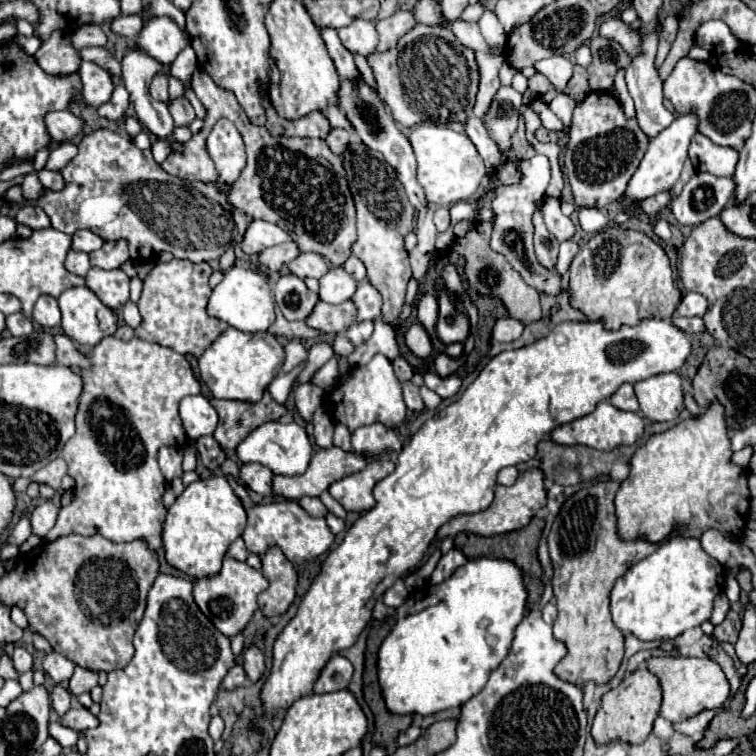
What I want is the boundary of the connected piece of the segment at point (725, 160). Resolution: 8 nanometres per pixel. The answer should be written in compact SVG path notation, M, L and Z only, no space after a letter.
M696 134L690 144L690 160L696 172L710 172L714 176L732 176L736 170L738 152L712 144L704 134Z

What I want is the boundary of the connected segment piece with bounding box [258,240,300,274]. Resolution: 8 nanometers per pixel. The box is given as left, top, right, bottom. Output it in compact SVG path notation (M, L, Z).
M288 240L284 244L278 244L278 246L272 246L272 248L266 248L264 252L258 254L258 266L260 268L266 268L270 274L278 274L278 270L288 264L290 260L294 260L298 256L298 248L296 248L296 254L294 254L294 242Z

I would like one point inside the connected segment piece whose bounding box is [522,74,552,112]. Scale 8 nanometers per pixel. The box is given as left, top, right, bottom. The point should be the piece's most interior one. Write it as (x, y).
(538, 85)

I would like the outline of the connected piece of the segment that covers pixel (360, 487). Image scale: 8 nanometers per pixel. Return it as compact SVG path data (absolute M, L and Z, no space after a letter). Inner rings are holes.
M376 458L372 464L368 464L362 472L350 474L342 480L336 480L330 486L330 494L344 506L344 510L354 512L366 512L376 502L372 496L372 488L378 480L388 476L394 470L394 462L390 458Z

